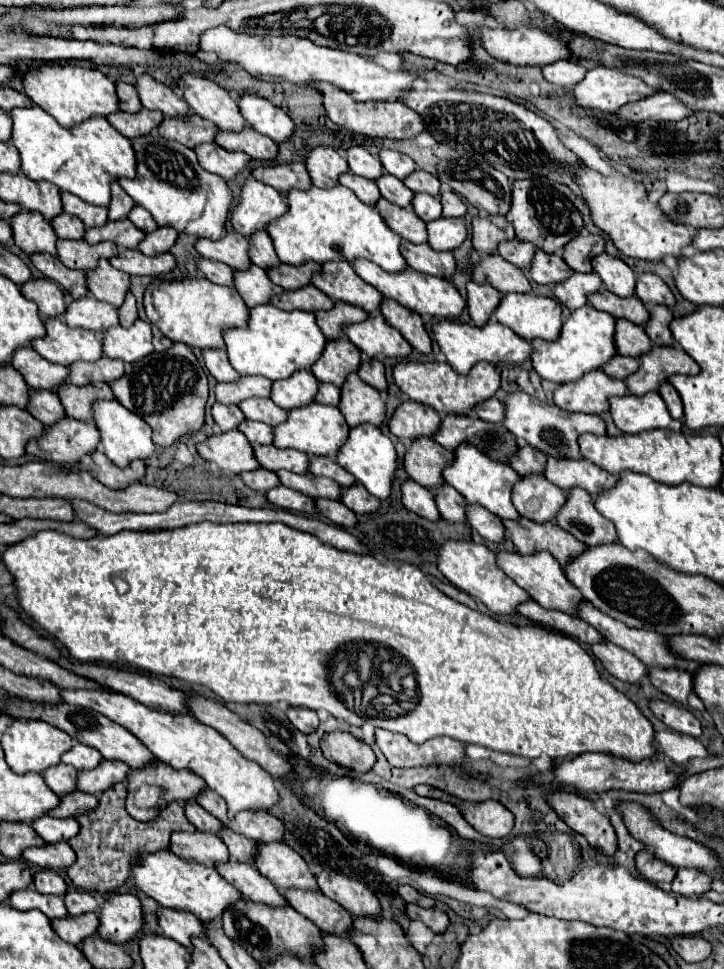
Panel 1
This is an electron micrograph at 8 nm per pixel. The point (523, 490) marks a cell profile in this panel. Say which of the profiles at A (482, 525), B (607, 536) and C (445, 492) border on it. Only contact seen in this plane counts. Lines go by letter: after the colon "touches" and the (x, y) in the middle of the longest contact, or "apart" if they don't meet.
A: apart
B: touches (561, 506)
C: apart

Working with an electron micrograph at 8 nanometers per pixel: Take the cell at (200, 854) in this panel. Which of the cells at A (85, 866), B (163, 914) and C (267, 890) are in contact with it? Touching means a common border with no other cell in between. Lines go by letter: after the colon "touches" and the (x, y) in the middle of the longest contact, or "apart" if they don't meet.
A: touches (177, 831)
B: apart
C: touches (220, 862)

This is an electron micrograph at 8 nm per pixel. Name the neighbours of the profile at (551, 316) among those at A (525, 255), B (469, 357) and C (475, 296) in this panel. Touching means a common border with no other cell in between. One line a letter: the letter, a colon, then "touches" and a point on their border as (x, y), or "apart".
A: apart
B: touches (510, 328)
C: touches (497, 305)

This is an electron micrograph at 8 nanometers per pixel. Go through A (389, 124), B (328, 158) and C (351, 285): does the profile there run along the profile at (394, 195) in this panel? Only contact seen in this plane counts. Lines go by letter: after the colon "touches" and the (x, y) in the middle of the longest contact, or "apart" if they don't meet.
A: apart
B: apart
C: apart

